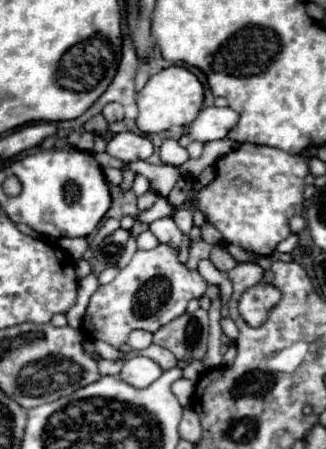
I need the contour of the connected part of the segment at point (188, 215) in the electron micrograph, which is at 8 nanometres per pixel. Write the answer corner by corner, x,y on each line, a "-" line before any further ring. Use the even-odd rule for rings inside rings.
188,208
176,210
176,212
172,214
172,218
176,220
176,224
178,224
178,228
180,228
182,232
190,232
190,228
194,226
194,212
188,210

